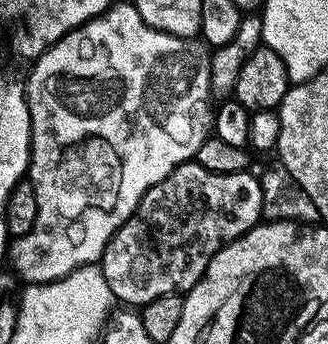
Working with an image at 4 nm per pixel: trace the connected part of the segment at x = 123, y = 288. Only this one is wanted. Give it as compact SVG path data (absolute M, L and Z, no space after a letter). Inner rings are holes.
M191 160L148 188L134 215L114 233L100 259L115 299L127 302L127 307L141 308L160 296L189 292L222 246L259 225L262 184L252 175L208 172Z

